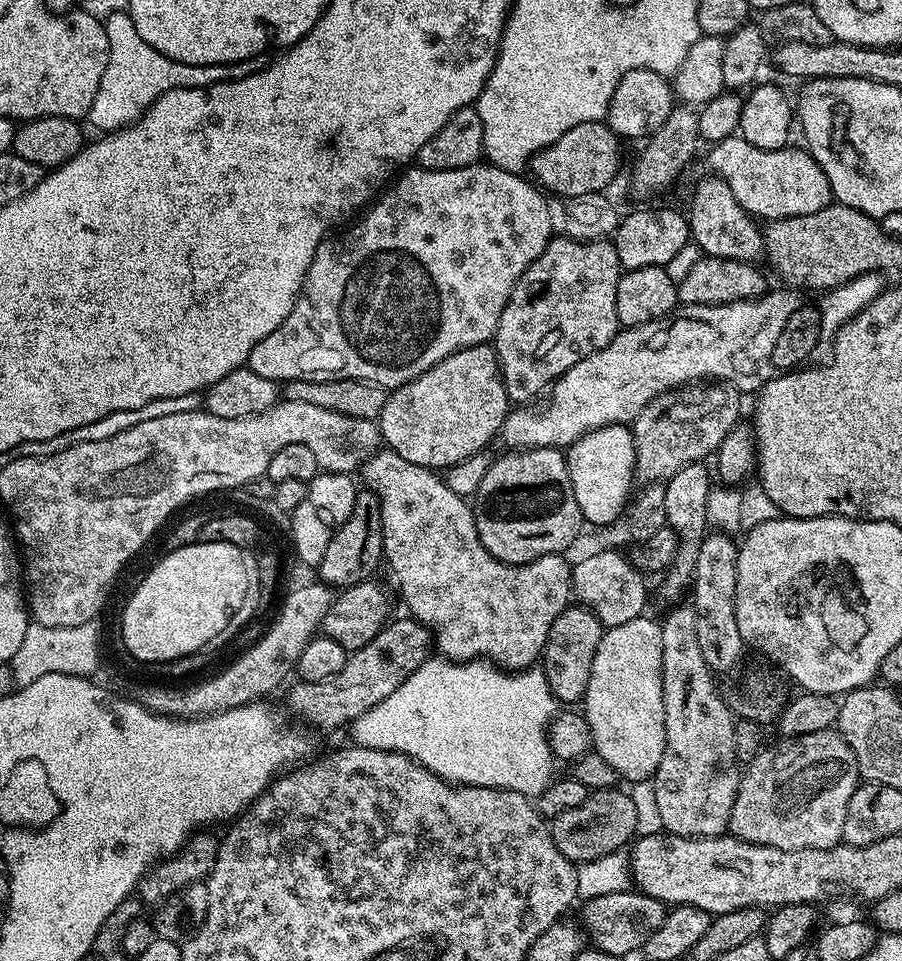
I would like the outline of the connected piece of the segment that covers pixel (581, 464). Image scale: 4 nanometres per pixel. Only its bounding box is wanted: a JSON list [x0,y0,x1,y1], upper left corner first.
[566,424,636,524]

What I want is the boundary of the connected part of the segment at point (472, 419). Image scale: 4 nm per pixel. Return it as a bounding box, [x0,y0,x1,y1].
[378,343,510,470]

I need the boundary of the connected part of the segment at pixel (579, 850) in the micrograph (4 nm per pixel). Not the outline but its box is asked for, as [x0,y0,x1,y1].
[550,787,640,866]

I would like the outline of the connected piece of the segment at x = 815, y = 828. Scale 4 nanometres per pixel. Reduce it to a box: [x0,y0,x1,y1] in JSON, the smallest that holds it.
[728,728,862,850]

